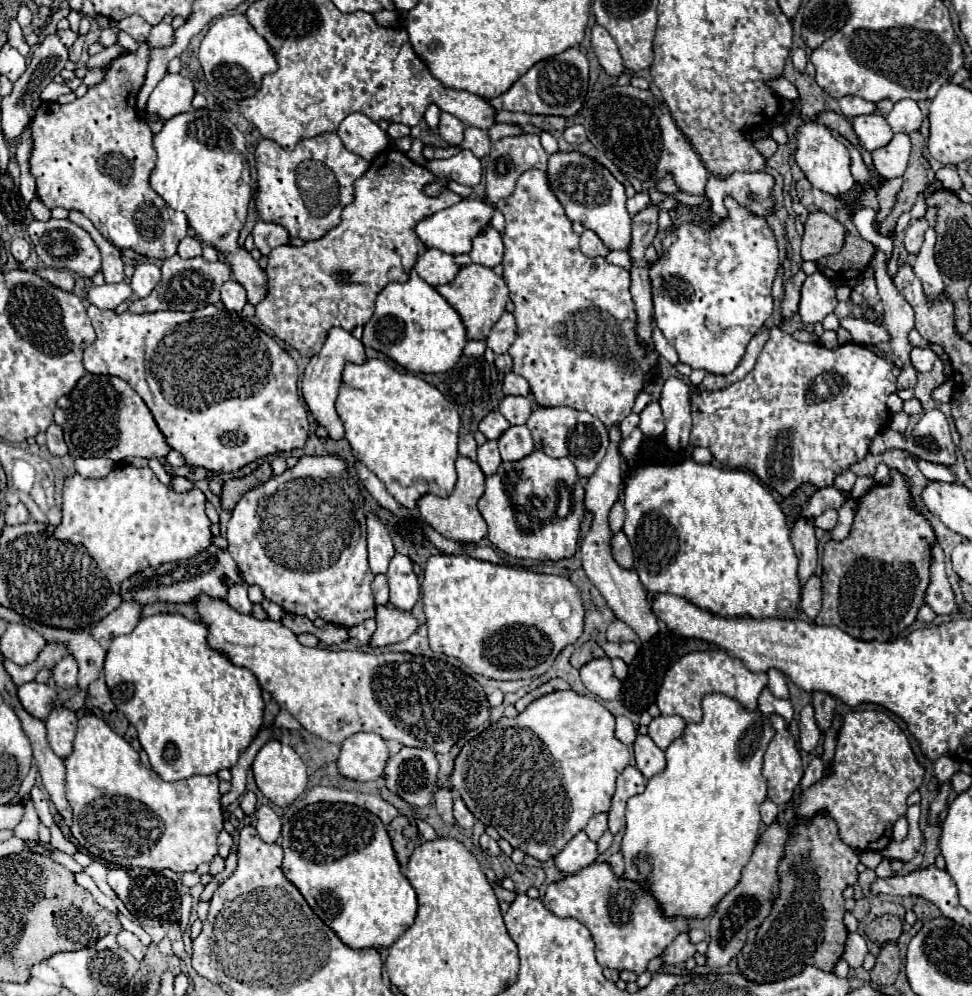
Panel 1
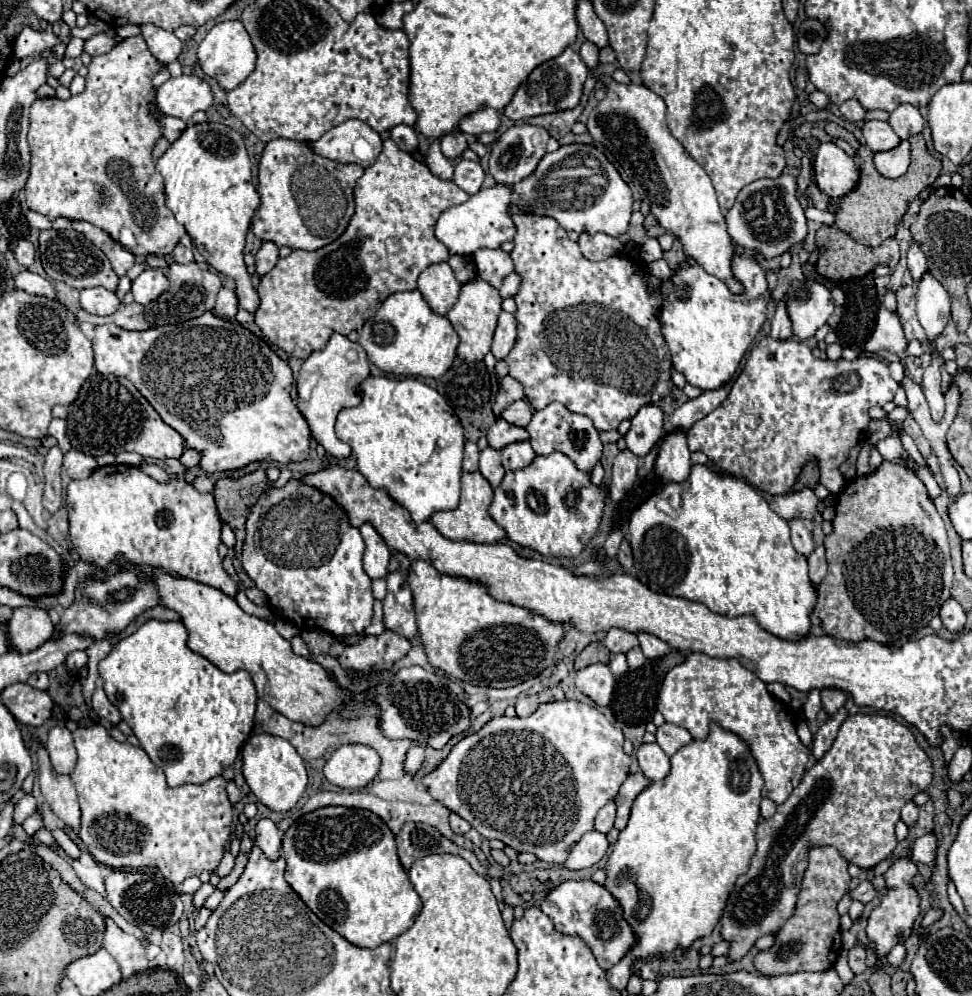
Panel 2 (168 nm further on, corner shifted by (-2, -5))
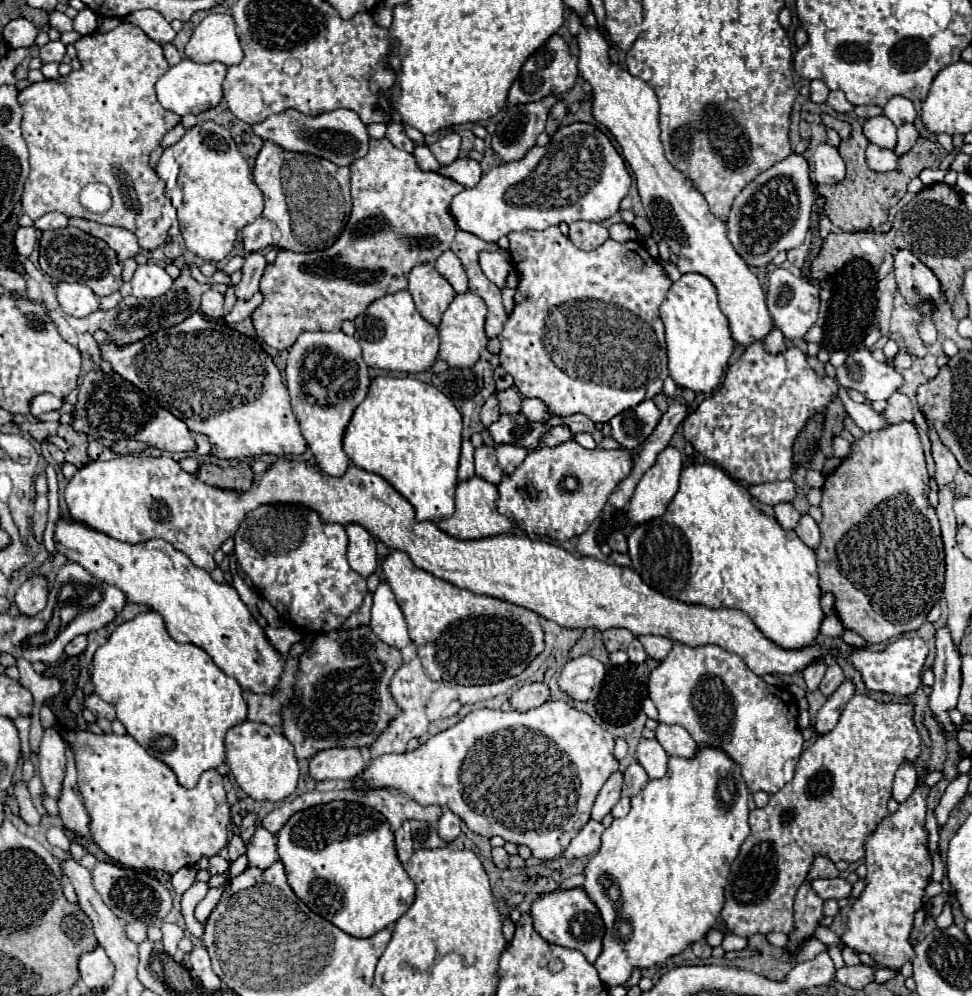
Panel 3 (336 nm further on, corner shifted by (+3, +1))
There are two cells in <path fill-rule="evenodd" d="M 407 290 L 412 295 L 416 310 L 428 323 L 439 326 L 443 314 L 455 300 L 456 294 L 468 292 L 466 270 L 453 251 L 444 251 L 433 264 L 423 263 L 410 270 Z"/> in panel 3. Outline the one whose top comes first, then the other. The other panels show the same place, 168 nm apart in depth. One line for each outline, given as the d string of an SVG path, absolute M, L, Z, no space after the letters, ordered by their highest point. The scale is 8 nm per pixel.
M444 251L433 264L436 271L452 285L456 294L468 292L466 270L453 251Z
M428 262L423 263L423 265L417 265L417 267L410 270L407 290L412 295L412 300L420 316L434 326L439 326L443 314L456 297L456 292L452 285L436 271L434 264Z

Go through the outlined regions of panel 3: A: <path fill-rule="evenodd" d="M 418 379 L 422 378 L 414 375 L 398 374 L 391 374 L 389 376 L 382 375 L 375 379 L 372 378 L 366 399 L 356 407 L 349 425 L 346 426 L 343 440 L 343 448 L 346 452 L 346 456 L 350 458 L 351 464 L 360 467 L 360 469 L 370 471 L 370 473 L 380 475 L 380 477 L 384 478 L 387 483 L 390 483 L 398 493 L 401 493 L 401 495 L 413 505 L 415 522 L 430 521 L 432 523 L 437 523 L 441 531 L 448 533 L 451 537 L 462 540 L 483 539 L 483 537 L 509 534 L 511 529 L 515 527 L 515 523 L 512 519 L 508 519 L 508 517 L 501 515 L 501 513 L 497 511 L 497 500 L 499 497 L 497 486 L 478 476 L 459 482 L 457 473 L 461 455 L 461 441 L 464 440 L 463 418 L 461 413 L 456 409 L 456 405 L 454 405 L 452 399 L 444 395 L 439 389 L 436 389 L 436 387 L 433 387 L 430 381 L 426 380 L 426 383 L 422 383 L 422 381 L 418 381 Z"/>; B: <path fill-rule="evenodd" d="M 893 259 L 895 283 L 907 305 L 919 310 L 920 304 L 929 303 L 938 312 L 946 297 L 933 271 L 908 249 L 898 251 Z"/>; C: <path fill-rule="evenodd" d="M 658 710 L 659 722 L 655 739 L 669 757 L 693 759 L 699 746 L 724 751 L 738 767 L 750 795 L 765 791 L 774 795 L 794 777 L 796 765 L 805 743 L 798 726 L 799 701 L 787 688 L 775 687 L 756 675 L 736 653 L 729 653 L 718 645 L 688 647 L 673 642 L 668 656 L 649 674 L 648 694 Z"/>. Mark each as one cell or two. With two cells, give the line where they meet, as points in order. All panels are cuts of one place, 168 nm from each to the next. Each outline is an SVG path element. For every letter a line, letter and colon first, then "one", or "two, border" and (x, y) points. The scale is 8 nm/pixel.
A: two, border (458, 481), (454, 493), (453, 512), (437, 523)
B: one
C: two, border (659, 723), (679, 724), (699, 745)

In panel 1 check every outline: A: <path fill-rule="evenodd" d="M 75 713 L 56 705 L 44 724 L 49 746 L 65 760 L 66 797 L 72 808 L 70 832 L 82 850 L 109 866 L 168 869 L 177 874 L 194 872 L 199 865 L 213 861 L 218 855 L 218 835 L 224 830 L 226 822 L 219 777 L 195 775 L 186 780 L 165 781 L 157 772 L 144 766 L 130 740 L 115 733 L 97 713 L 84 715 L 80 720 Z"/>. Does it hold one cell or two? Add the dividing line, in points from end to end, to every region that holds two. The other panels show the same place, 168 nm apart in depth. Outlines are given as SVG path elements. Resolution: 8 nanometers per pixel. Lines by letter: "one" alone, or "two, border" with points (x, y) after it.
A: two, border (78, 720), (72, 742), (72, 750), (67, 757), (63, 758)

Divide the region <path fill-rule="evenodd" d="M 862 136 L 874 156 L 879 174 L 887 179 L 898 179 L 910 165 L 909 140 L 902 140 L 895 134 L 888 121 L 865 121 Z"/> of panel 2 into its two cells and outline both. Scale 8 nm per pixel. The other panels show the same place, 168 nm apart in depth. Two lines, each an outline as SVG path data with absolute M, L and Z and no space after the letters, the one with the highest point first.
M870 120L865 121L862 136L872 154L890 151L899 145L900 137L895 134L888 121Z
M901 140L897 147L890 151L874 153L873 156L879 174L887 179L898 179L905 175L910 165L909 140Z

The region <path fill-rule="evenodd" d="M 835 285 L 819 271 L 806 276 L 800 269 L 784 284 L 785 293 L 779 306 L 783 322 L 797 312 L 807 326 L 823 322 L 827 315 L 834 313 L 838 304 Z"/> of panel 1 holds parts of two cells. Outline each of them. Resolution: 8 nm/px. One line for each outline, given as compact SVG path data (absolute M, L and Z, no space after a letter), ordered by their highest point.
M799 270L797 274L789 278L786 284L784 284L785 293L780 299L779 310L781 311L781 317L783 322L792 318L795 313L798 312L800 302L800 290L801 286L806 280L807 276L803 270Z
M819 271L807 276L801 286L798 307L803 324L815 325L834 313L838 304L835 285Z

